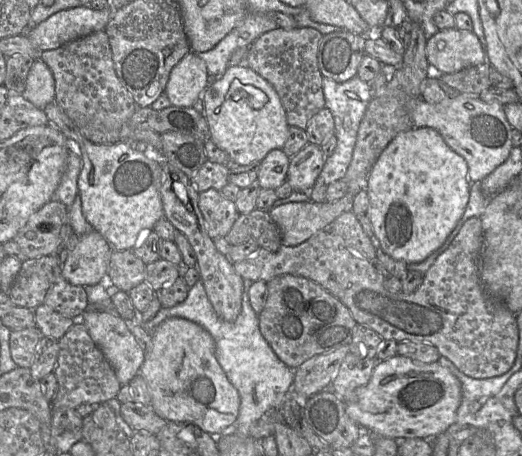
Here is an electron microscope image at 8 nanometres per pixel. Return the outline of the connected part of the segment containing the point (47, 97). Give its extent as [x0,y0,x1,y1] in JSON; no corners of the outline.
[21,58,55,110]

